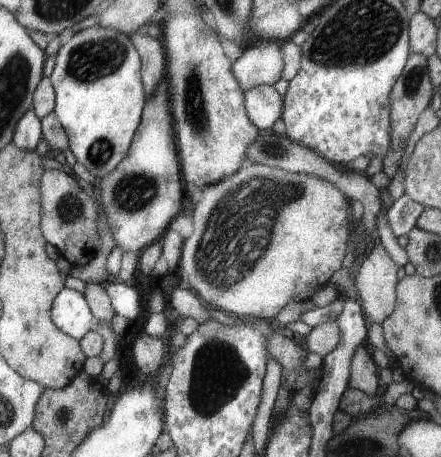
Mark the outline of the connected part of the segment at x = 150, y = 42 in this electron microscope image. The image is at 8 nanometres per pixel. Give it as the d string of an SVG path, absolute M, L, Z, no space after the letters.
M137 30L131 35L134 44L137 45L138 52L141 52L142 55L143 79L148 98L160 87L161 80L166 76L167 54L165 46L160 44L158 38L152 38L148 34L140 34Z

